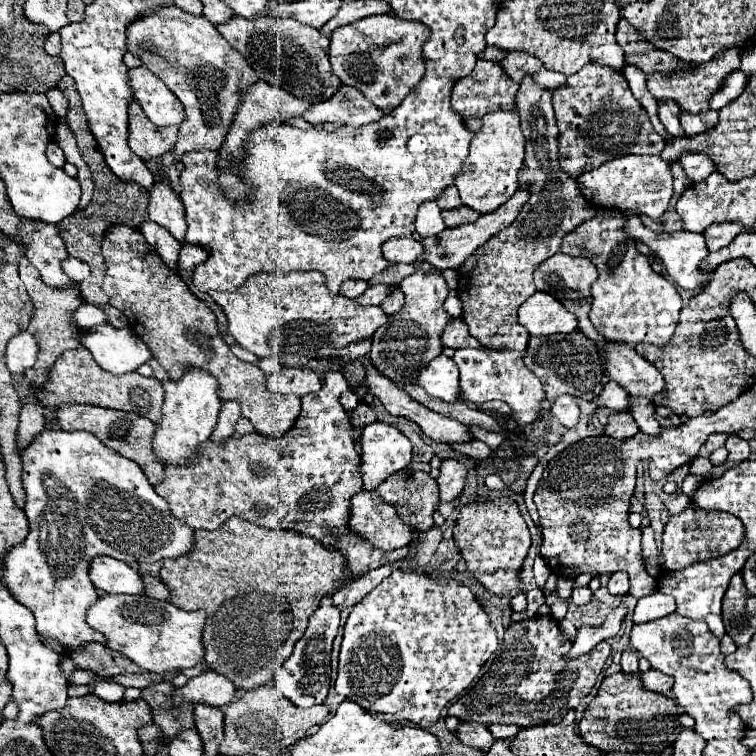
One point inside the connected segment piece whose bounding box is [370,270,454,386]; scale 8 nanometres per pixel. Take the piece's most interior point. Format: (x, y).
(412, 337)

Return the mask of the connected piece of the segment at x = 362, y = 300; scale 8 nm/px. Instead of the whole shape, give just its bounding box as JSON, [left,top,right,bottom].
[358,284,394,306]

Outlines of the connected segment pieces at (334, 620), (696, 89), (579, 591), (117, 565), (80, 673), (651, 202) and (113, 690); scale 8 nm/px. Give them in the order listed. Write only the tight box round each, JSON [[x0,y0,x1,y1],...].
[[274,594,340,708],[648,48,740,112],[570,586,592,608],[90,556,144,594],[68,668,96,684],[578,154,674,220],[92,678,126,702]]

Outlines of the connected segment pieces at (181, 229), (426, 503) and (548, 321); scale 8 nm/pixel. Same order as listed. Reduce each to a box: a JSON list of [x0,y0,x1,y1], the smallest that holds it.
[[148,182,188,244],[374,468,438,530],[518,292,578,336]]

